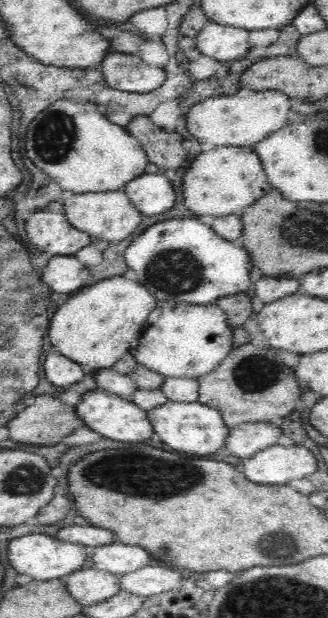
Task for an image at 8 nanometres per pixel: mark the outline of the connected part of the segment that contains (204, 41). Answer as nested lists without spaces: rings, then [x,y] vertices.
[[[210,22],[197,34],[196,47],[203,56],[221,62],[235,60],[249,52],[247,35],[245,29]]]

